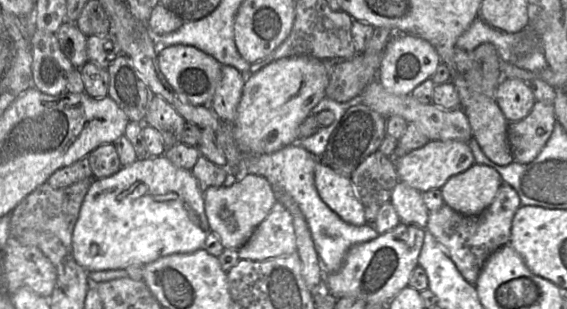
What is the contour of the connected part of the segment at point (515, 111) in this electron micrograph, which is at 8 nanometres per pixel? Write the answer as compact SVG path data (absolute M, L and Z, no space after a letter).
M502 78L493 98L509 123L524 119L536 101L529 83L516 78Z

